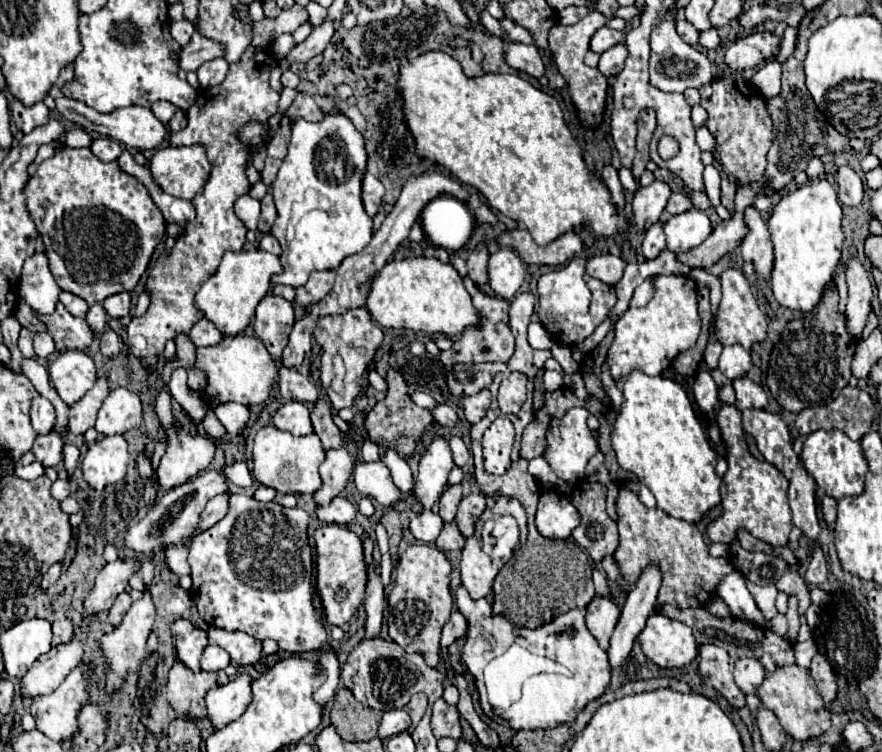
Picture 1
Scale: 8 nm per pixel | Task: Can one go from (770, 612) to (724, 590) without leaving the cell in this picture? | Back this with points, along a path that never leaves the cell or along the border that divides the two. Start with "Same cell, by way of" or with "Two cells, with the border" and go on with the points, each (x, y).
Two cells, with the border (747, 580), (746, 585), (767, 622)

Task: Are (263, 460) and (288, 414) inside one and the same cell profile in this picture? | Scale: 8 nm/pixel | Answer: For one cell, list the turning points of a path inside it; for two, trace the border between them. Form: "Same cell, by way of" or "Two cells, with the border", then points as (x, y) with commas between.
Two cells, with the border (271, 423), (280, 431), (287, 431), (296, 437), (310, 435), (313, 432)

